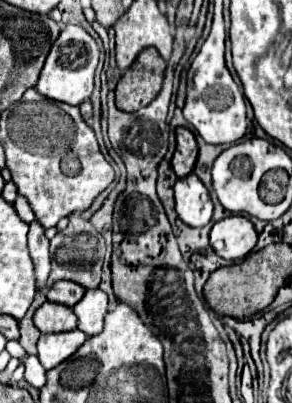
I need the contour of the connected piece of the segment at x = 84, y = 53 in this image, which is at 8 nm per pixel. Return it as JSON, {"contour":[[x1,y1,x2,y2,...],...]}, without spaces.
{"contour":[[66,26,62,34,58,36,58,42,54,42,46,64,42,68,40,80,36,84,36,90,56,102,66,102,72,106,78,106,86,102,94,90,94,70,98,64,98,46,92,40,92,36,82,30,80,26]]}

